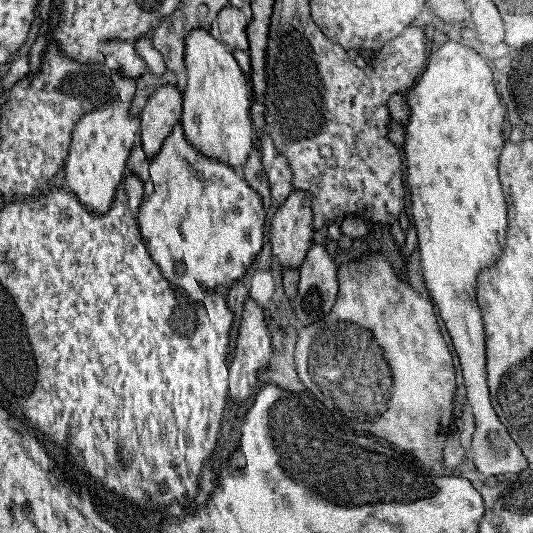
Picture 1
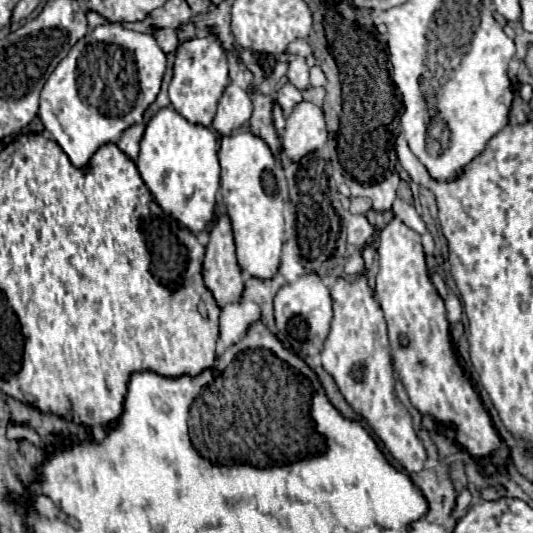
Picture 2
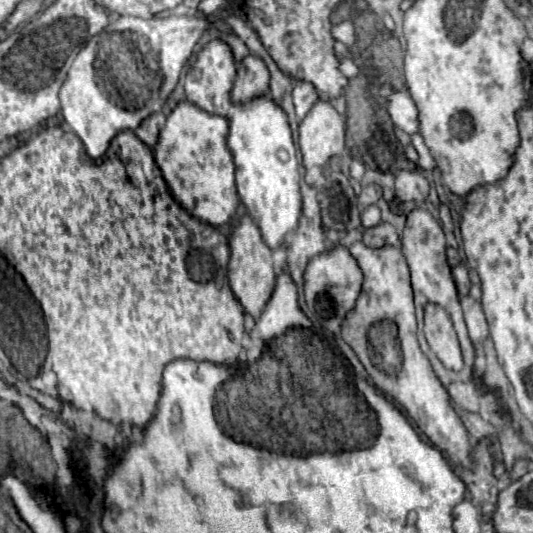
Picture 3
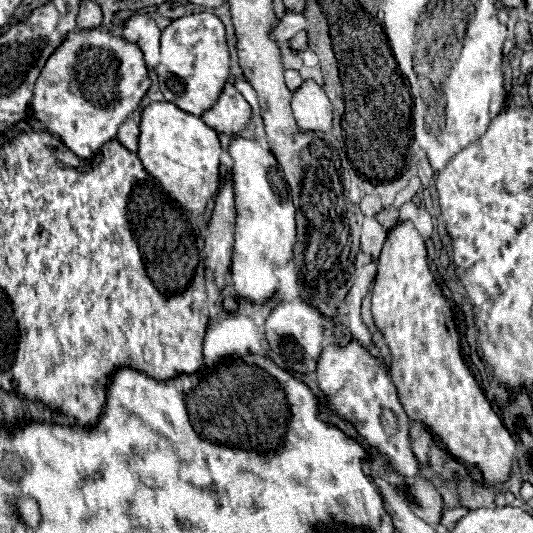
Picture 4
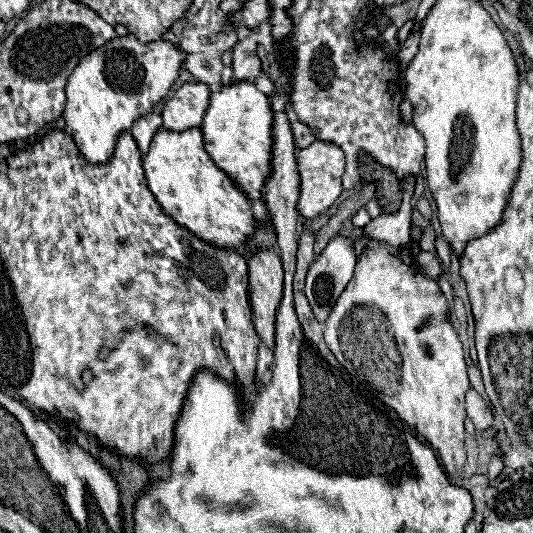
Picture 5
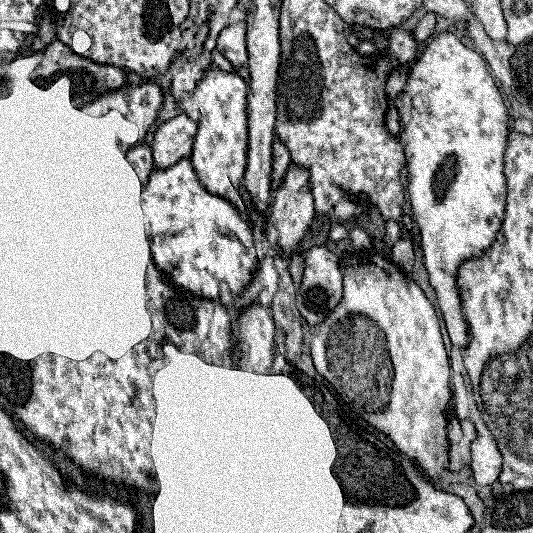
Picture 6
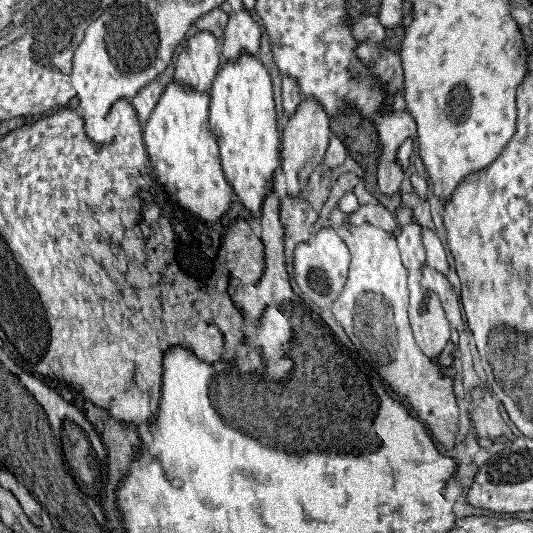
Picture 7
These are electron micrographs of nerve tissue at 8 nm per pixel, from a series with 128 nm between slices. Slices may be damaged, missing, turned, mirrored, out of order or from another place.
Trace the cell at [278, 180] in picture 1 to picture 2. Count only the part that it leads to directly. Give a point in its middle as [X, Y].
[288, 97]

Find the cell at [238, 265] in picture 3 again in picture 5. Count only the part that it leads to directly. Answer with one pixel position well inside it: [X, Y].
[266, 284]

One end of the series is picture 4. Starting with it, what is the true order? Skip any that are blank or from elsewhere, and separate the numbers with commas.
4, 2, 3, 7, 5, 6, 1

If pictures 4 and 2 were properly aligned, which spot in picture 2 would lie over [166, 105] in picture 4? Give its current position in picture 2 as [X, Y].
[172, 106]

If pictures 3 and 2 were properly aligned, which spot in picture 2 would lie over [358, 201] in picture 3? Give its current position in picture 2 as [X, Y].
[338, 221]

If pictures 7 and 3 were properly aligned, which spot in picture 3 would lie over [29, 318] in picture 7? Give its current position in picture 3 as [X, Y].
[30, 334]

